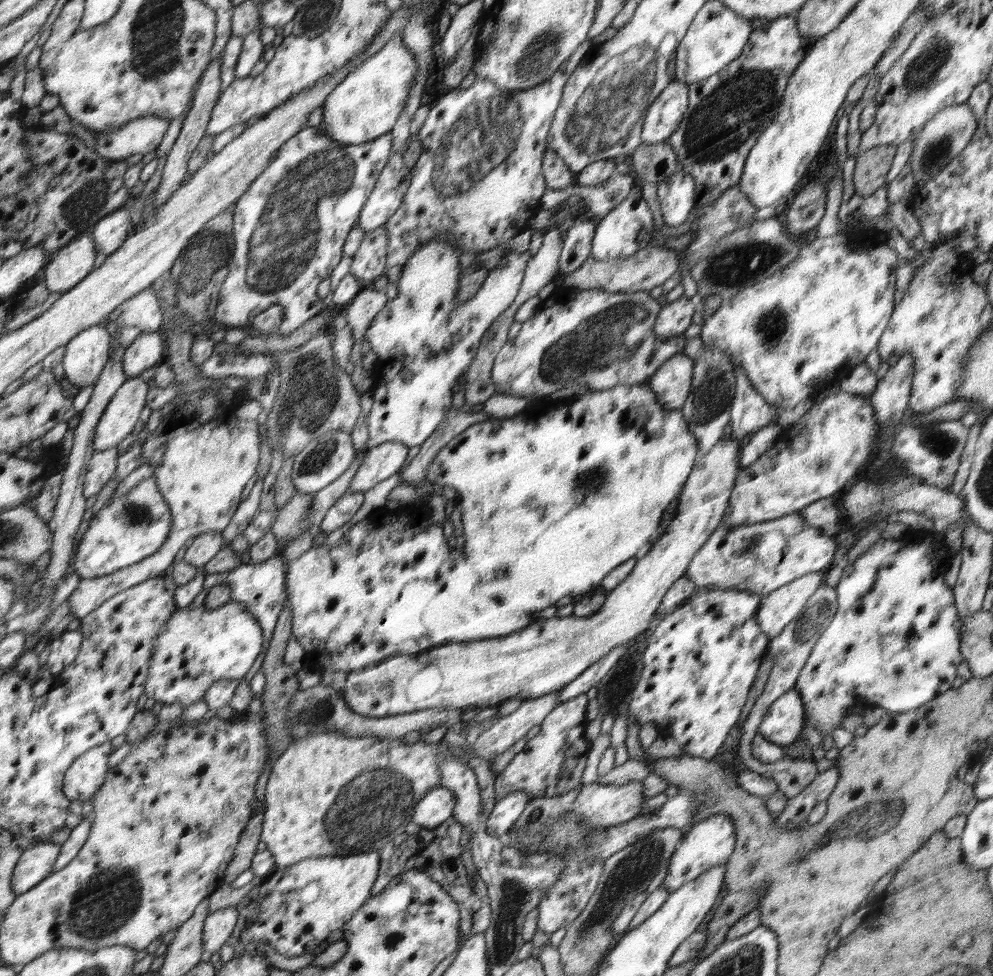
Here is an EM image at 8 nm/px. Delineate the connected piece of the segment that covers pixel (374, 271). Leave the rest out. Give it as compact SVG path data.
M384 226L366 233L358 251L352 258L350 267L353 274L360 281L376 280L386 273L386 248L388 248L388 235Z

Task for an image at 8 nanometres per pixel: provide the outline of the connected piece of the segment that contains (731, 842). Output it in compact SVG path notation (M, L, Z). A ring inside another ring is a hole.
M727 814L711 816L689 827L684 832L678 850L669 860L668 871L661 885L671 893L682 887L684 883L690 883L691 880L698 878L704 871L722 863L726 864L736 848L737 840L738 833L736 833L734 817Z

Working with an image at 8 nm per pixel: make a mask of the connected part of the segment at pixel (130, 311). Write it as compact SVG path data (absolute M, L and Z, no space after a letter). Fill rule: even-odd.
M150 287L129 299L109 319L124 328L140 327L145 332L158 332L164 326L165 314L160 298L156 297L154 288Z

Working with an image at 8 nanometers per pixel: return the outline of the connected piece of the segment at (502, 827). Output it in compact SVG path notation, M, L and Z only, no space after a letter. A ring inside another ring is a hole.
M519 791L506 796L502 801L496 801L488 816L488 831L503 838L518 820L528 801L531 800L534 800L534 795Z

